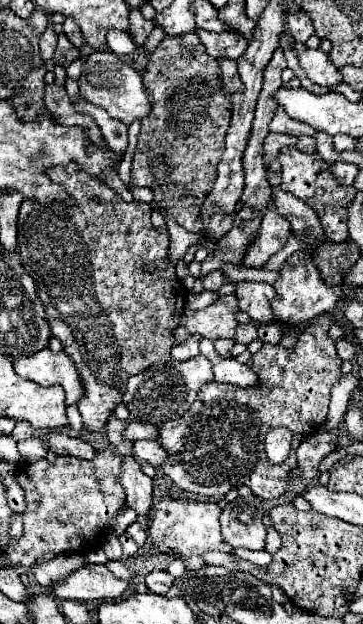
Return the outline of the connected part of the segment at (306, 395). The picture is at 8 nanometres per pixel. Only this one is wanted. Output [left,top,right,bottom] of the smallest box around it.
[160,315,342,499]

